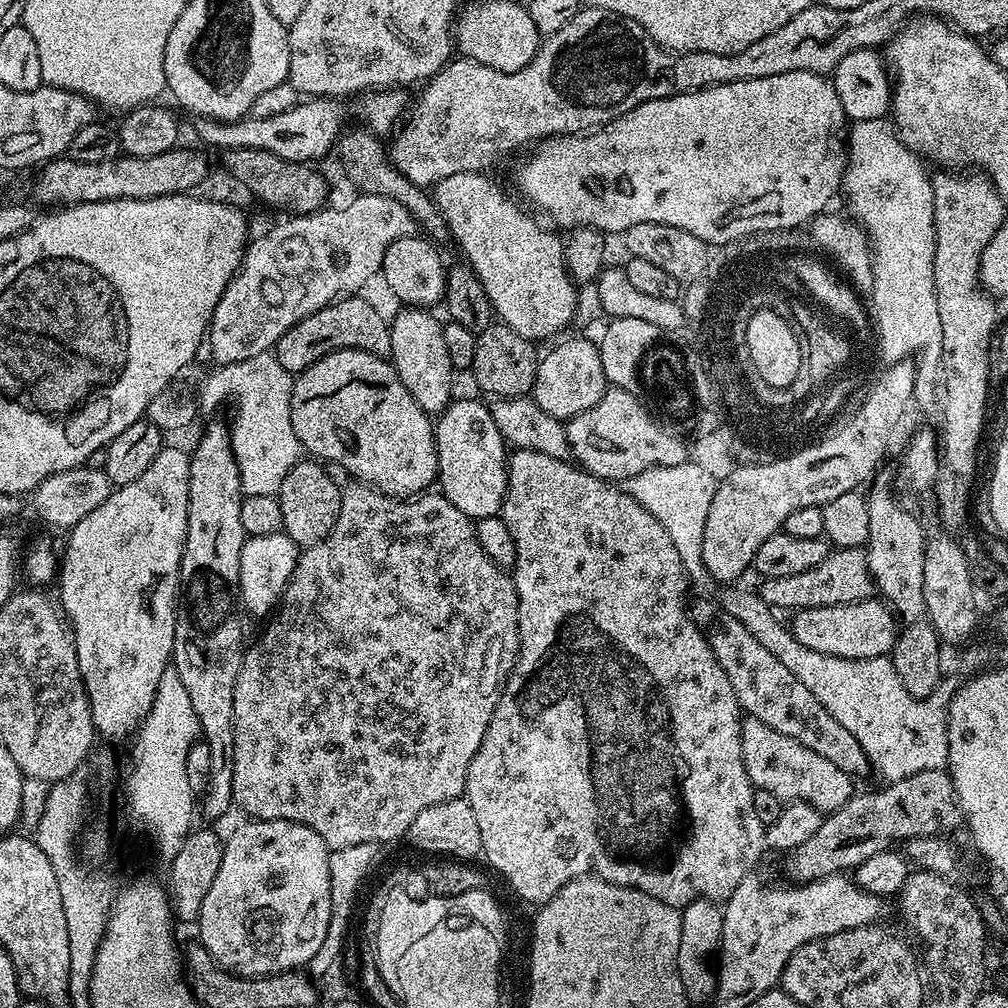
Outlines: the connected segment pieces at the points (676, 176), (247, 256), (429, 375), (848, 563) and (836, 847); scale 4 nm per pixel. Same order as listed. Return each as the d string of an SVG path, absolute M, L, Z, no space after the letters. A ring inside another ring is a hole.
M791 72L774 74L770 78L750 78L746 82L726 82L722 86L710 86L697 92L683 92L642 102L604 127L579 136L551 136L548 140L541 140L527 153L529 156L516 176L516 184L520 187L519 195L537 213L545 212L557 224L557 229L597 228L605 234L623 234L630 226L638 226L638 222L662 222L666 226L678 226L678 230L690 230L690 234L702 238L707 245L719 246L762 232L780 234L784 232L783 228L795 230L800 223L809 223L821 215L831 205L828 203L835 198L836 192L838 196L844 182L846 144L836 135L840 132L840 123L845 123L845 120L842 102L838 102L831 79L815 72Z
M356 194L349 204L341 208L325 206L318 212L305 212L284 218L265 236L251 241L244 250L244 260L236 275L226 286L222 298L212 315L212 323L206 337L207 347L212 347L212 356L217 365L242 362L256 354L272 352L276 343L302 318L322 310L328 304L361 291L360 287L373 275L379 273L382 258L390 250L390 242L398 238L417 235L416 220L398 202L381 196Z
M404 306L396 317L391 317L390 342L392 354L390 363L396 367L398 378L402 378L402 386L410 390L410 398L422 406L429 414L439 414L452 403L452 375L454 369L450 362L450 354L446 354L446 342L442 339L444 324L436 321L431 311Z
M864 548L835 549L818 566L806 570L805 573L790 575L789 578L763 579L760 584L759 599L776 610L846 605L869 599L876 588L868 566L867 551Z
M945 769L922 770L918 774L910 774L910 778L888 782L883 786L885 788L880 788L877 792L864 792L861 796L860 793L853 794L837 812L827 813L814 835L806 838L802 846L791 849L787 879L797 884L808 884L827 876L848 874L868 858L873 858L874 854L891 849L905 840L913 840L919 836L940 836L948 834L951 828L956 828L959 824L961 827L960 802L956 798L954 782Z

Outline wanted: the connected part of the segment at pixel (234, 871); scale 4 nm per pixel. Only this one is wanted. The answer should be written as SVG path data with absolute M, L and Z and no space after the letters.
M249 819L248 824L240 824L232 832L232 837L224 840L224 853L222 854L222 866L218 866L218 875L214 877L214 882L210 886L210 890L206 894L206 899L202 901L202 910L200 911L200 919L198 927L200 927L199 943L203 944L209 954L216 959L217 964L228 972L233 972L235 976L273 976L279 972L291 972L293 970L303 969L305 966L311 965L314 954L318 954L318 946L322 946L322 938L326 938L326 926L330 926L330 862L328 861L329 846L318 834L314 834L314 830L310 830L310 826L299 824L298 822L290 822L289 820L254 820Z

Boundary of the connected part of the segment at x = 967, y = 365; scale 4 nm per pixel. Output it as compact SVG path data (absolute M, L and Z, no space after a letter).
M940 170L932 176L932 193L934 194L934 234L936 235L936 249L934 250L934 294L938 302L938 314L942 322L942 354L940 355L940 367L942 369L942 404L944 400L944 426L938 430L942 439L941 450L948 450L948 460L958 472L970 472L972 462L980 462L980 439L984 436L984 419L988 416L988 355L994 352L994 337L997 335L996 328L996 304L989 293L985 292L980 283L980 259L994 234L998 234L998 228L1006 219L1004 212L1005 197L998 194L998 190L992 185L991 180L983 174L961 174L956 170Z

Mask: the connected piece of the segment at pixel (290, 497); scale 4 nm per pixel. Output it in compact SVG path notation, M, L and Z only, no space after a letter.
M300 460L289 470L276 496L282 506L283 531L300 548L316 545L329 536L341 504L341 487L333 482L321 463L309 461Z

